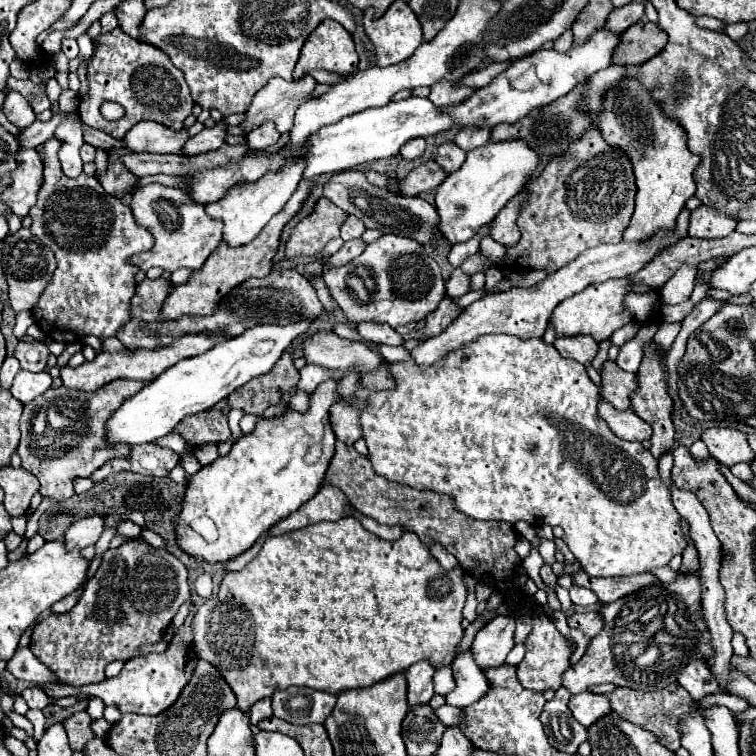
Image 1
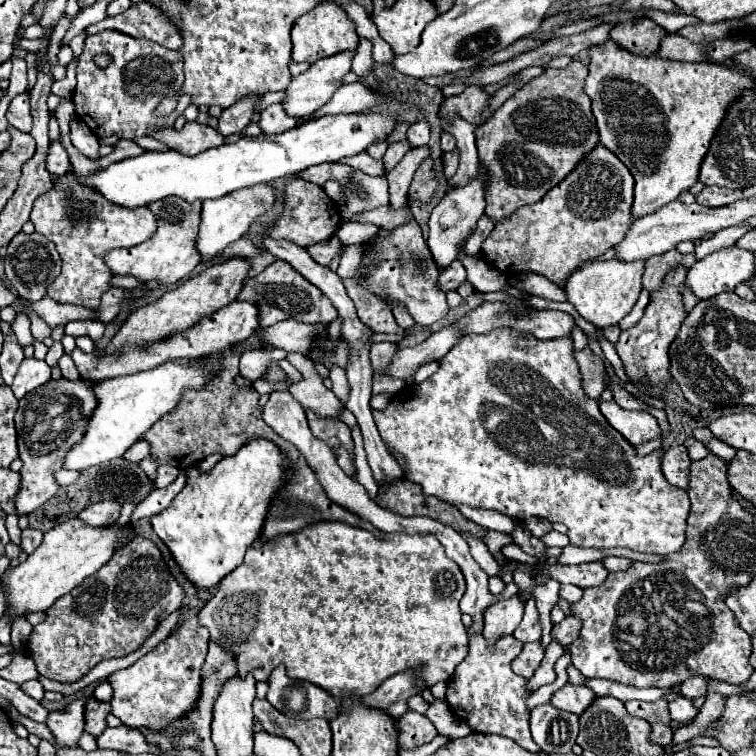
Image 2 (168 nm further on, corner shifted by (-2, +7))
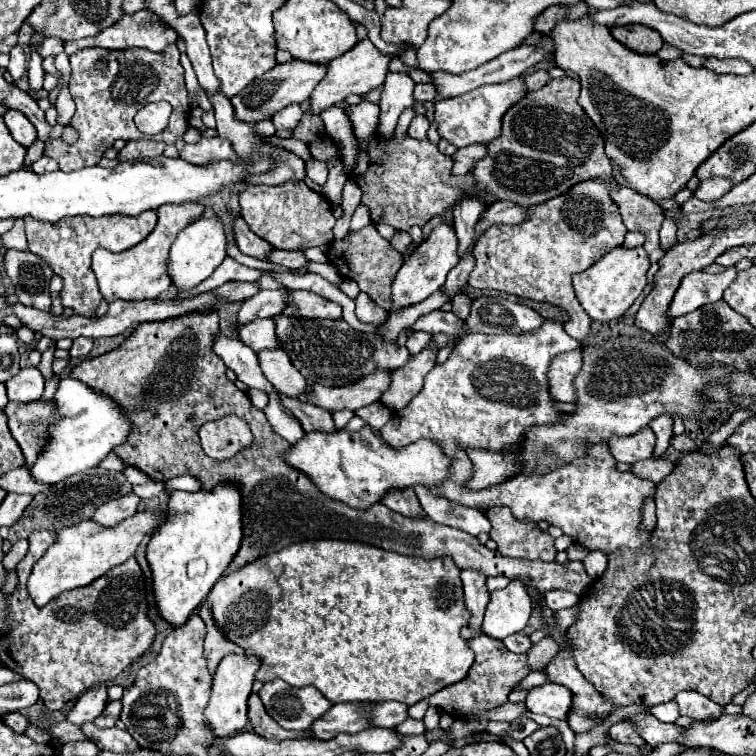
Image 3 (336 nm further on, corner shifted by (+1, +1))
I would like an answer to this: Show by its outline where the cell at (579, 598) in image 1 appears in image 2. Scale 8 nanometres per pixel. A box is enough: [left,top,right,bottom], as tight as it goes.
[559,584,583,602]

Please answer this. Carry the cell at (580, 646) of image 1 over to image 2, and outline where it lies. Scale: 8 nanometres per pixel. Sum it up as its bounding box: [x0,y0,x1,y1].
[531,702,579,752]

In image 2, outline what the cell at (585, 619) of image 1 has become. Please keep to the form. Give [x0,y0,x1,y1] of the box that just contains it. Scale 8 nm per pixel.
[551,614,581,646]

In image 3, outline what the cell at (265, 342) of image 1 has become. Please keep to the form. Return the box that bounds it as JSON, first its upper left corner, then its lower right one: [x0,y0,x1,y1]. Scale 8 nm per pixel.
[30,378,132,484]

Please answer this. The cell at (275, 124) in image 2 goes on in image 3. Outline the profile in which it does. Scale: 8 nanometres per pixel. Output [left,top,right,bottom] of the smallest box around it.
[272,104,302,130]

